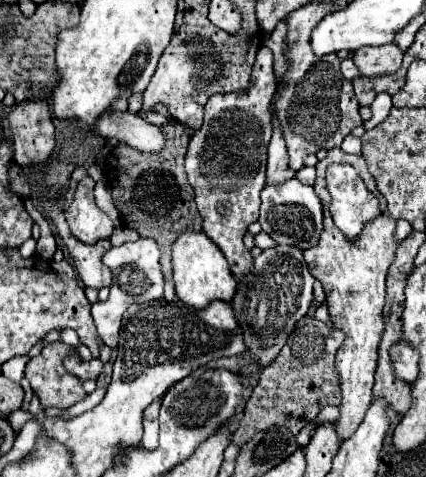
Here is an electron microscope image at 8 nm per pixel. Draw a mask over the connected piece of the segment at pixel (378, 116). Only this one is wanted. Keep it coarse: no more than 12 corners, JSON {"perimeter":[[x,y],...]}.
{"perimeter":[[378,94],[371,104],[372,116],[363,122],[371,130],[383,122],[392,108],[392,97]]}

